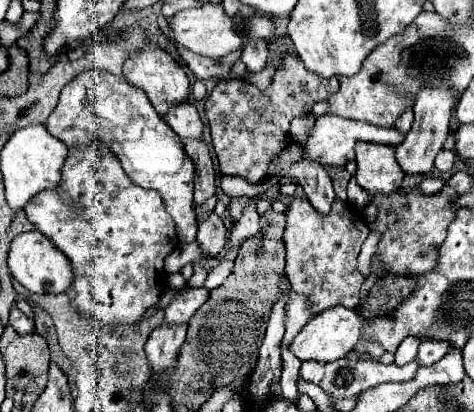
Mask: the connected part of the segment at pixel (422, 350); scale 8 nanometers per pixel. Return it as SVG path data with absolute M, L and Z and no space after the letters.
M423 339L421 347L419 347L419 355L417 361L421 365L433 365L435 361L443 359L451 349L449 341L433 341L433 339Z

